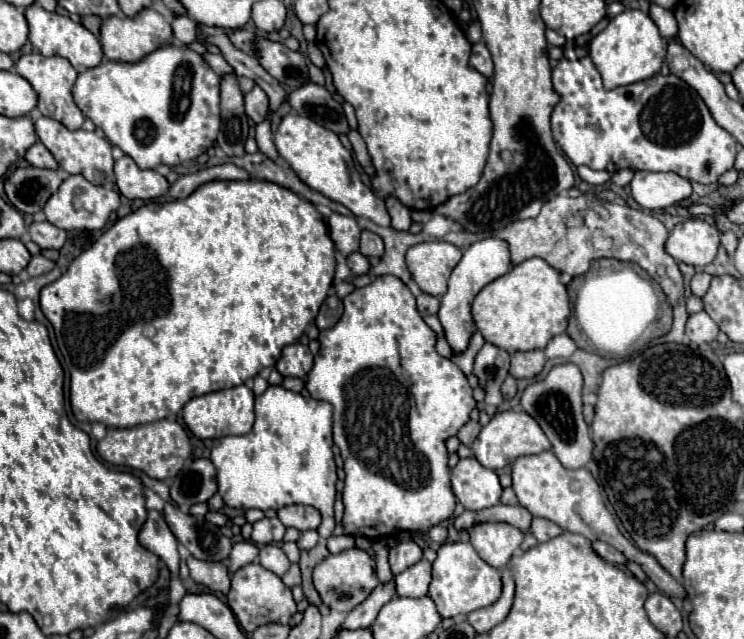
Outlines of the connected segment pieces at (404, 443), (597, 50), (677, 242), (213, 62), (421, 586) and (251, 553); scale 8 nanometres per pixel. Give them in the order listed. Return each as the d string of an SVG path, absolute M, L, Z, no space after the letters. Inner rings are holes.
M378 276L372 284L348 294L344 298L342 318L334 328L322 330L318 342L320 350L314 356L314 368L308 372L306 388L312 398L326 400L334 406L334 444L340 448L346 472L342 492L344 534L364 536L368 540L394 532L414 532L422 538L428 536L432 526L452 518L456 506L450 488L446 440L458 434L476 406L464 372L452 360L442 358L436 352L434 330L428 328L418 314L414 294L396 276ZM428 342L432 342L432 358L428 358Z
M642 10L620 12L590 42L590 58L598 68L606 90L614 90L618 86L652 78L654 74L660 72L664 56L666 56L666 40L660 36L658 26L652 22L652 18Z
M692 218L676 224L666 242L666 252L676 260L690 266L706 266L716 258L720 246L720 232L716 226Z
M205 53L203 54L204 60L214 68L214 72L216 74L230 74L230 72L234 72L232 70L232 66L226 62L224 57L221 54L212 54L212 53Z
M420 560L402 574L394 578L396 594L406 596L406 598L422 598L428 594L430 586L430 574L432 574L432 564L428 560Z
M238 542L232 546L232 552L230 552L230 564L228 564L228 572L236 572L238 568L250 564L254 558L258 556L258 548L252 544L252 542Z

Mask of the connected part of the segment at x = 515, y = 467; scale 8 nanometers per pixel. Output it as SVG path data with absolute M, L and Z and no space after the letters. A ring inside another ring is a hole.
M540 452L534 456L520 456L514 464L512 464L512 488L518 496L518 502L530 510L530 514L538 516L538 518L546 518L552 520L554 524L558 524L562 530L566 532L574 532L574 534L582 534L588 540L604 540L610 546L614 546L618 552L624 554L624 558L634 560L636 564L640 564L640 568L646 572L646 576L664 592L676 598L684 598L686 592L682 588L680 582L676 582L660 564L654 556L644 554L642 550L638 550L630 540L626 540L622 536L622 532L618 530L612 514L608 512L608 508L604 506L602 494L598 484L594 482L592 474L586 468L578 468L578 470L566 470L558 458L552 452Z

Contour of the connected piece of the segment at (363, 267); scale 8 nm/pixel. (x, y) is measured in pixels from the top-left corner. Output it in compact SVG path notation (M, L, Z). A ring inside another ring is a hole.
M352 252L352 254L348 254L348 258L346 258L346 266L348 266L354 274L358 274L358 276L366 274L368 268L370 268L366 256L362 256L360 252Z

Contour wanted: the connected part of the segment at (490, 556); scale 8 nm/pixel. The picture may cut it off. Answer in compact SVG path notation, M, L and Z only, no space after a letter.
M504 522L474 524L468 534L478 556L494 568L504 568L524 540L524 534L518 528Z

